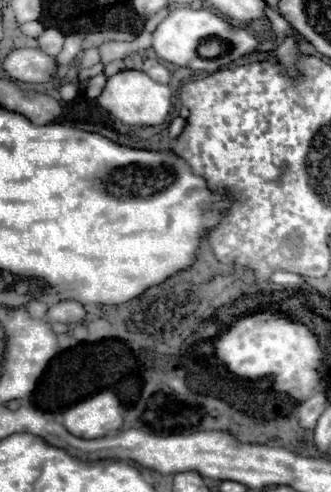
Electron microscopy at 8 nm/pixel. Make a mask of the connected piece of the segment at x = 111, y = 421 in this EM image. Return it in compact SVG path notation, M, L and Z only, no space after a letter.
M111 390L99 392L65 410L63 424L73 432L73 436L81 436L85 440L109 436L123 426L121 404Z

